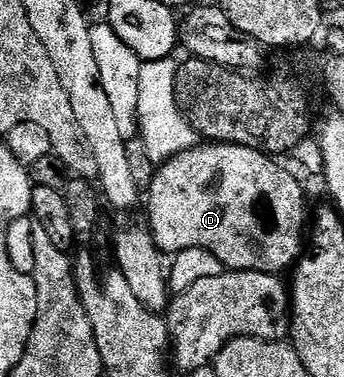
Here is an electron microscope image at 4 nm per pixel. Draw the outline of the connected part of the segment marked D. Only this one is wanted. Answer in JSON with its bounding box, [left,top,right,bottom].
[146,142,308,275]

